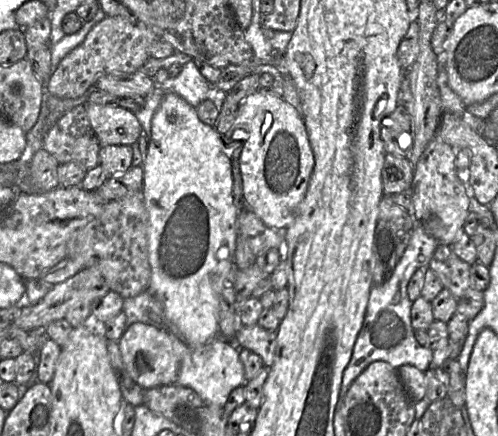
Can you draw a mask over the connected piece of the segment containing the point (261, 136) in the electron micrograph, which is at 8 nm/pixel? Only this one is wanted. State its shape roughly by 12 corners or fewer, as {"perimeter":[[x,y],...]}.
{"perimeter":[[257,90],[226,135],[267,226],[295,218],[315,165],[303,118]]}

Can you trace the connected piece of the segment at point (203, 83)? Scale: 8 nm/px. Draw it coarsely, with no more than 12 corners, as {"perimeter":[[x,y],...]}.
{"perimeter":[[193,60],[157,87],[194,108],[213,96]]}

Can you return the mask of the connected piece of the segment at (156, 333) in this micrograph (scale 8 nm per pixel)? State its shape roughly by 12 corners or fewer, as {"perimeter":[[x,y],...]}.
{"perimeter":[[136,322],[118,340],[142,388],[175,384],[181,342]]}

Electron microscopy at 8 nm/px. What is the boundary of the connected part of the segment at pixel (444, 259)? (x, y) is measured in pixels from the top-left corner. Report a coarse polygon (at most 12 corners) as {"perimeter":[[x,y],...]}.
{"perimeter":[[438,243],[428,268],[459,298],[471,288],[470,266]]}

